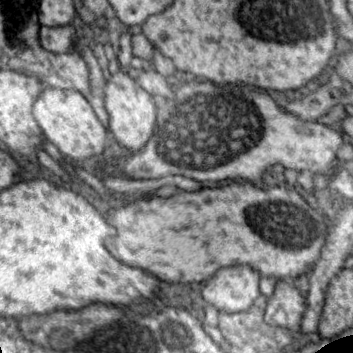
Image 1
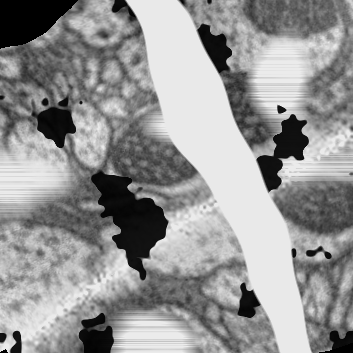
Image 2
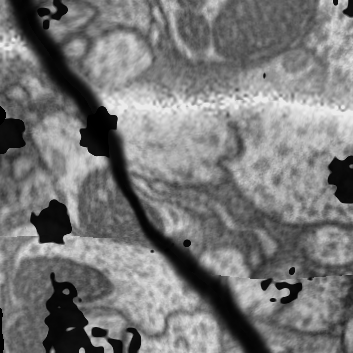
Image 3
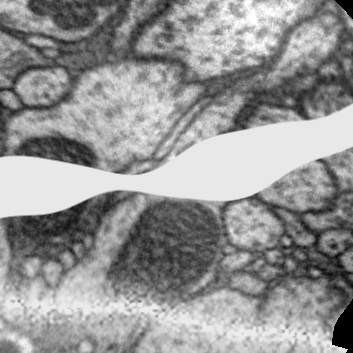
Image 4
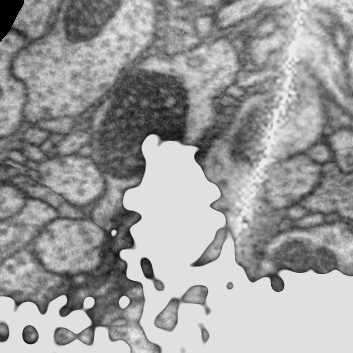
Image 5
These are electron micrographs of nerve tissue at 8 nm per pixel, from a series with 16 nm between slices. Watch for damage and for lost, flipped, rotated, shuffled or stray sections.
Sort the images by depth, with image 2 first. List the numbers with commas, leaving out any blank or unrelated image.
2, 1, 3, 5, 4

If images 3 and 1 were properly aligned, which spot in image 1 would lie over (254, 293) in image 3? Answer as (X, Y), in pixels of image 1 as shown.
(68, 108)

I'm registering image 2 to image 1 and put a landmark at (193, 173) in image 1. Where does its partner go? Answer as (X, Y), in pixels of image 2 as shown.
(158, 188)

